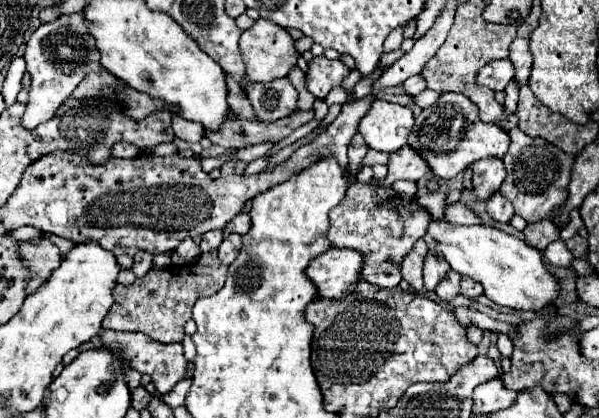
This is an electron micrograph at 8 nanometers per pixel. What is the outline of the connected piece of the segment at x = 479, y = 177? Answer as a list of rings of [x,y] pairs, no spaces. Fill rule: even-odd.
[[[481,159],[473,163],[473,195],[477,201],[487,201],[499,191],[505,179],[505,165],[501,159]]]

